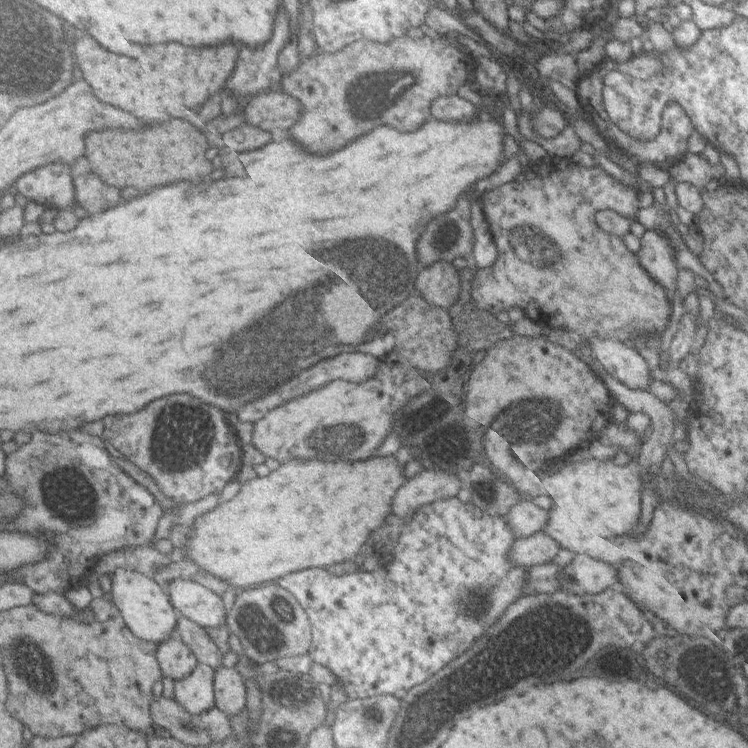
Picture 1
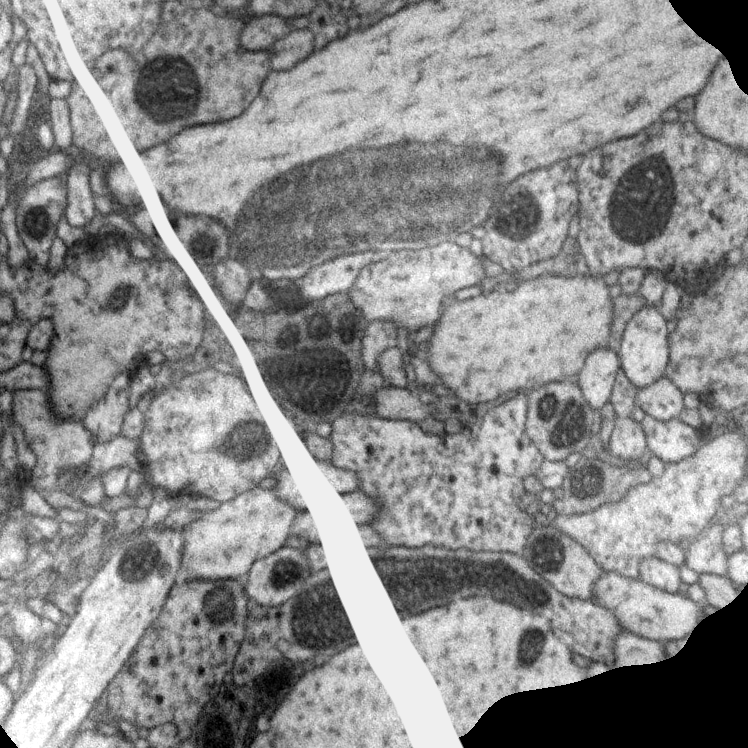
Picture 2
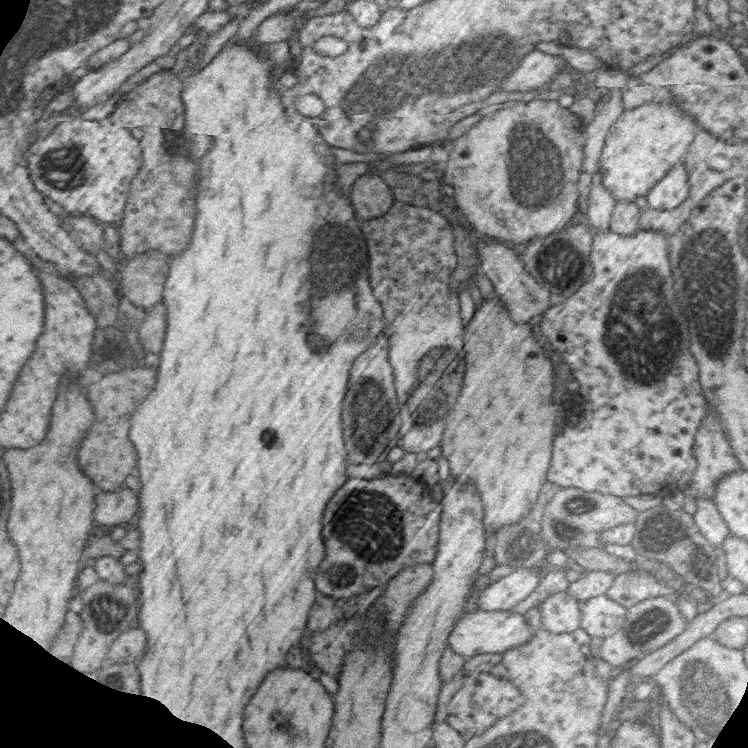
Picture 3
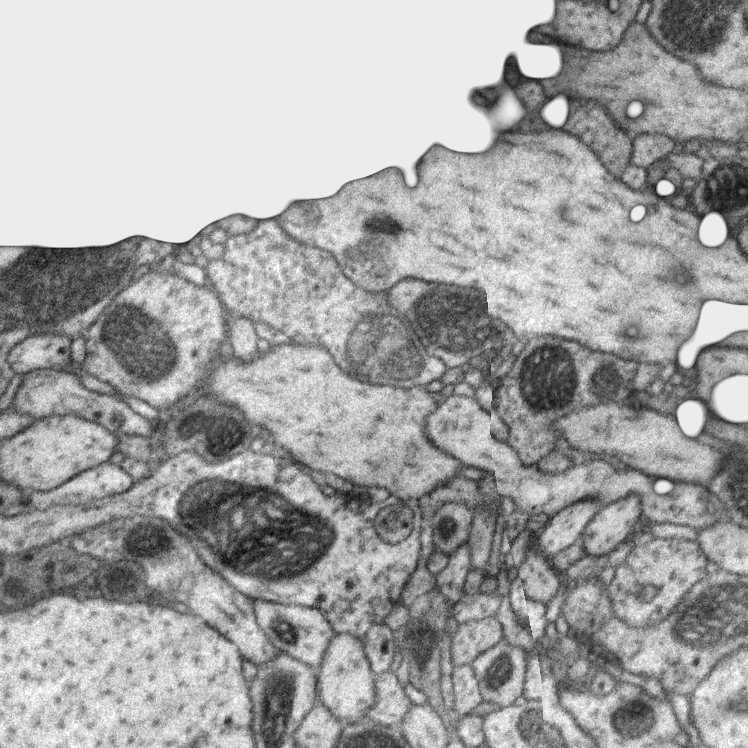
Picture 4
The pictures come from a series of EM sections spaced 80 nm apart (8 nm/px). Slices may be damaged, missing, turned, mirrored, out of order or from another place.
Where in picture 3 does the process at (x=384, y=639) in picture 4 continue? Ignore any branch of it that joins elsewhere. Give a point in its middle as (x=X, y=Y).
(x=708, y=517)

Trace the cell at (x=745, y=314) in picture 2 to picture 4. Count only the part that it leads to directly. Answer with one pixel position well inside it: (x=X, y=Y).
(x=725, y=611)

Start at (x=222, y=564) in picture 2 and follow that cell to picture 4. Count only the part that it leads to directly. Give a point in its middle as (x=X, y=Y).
(x=55, y=451)

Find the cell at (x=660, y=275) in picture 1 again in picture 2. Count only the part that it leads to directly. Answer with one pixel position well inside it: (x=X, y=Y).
(x=59, y=446)

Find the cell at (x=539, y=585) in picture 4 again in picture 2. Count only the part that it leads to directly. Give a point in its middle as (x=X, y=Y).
(x=662, y=401)

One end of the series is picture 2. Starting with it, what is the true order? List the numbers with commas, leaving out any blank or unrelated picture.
2, 1, 3, 4

